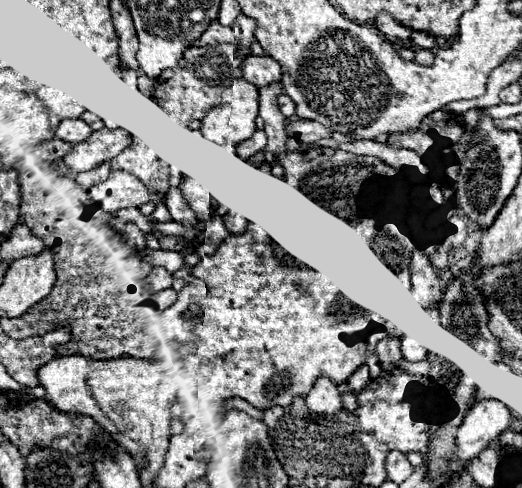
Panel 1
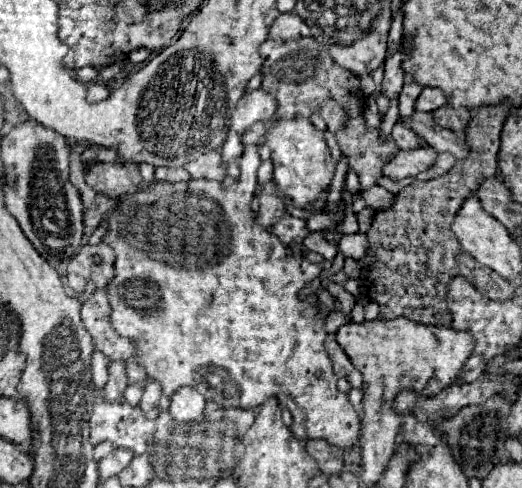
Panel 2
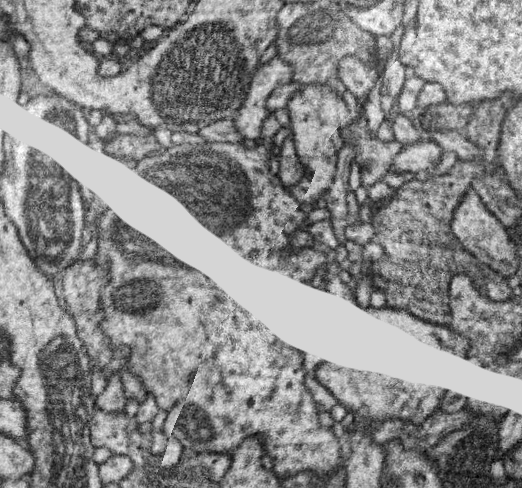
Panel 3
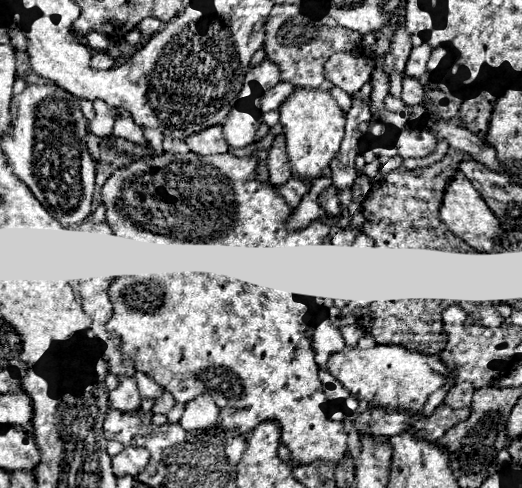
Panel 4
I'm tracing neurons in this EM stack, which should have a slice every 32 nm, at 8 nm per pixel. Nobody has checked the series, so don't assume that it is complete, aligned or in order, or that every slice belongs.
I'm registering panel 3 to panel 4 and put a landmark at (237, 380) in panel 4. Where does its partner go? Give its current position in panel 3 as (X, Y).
(204, 419)

